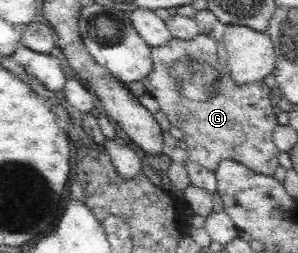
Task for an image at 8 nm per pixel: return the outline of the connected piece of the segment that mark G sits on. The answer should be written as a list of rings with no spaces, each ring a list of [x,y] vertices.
[[[206,34],[188,41],[172,38],[151,54],[154,68],[142,80],[145,91],[154,97],[171,126],[184,132],[187,161],[216,172],[221,162],[229,159],[257,174],[273,176],[281,151],[273,140],[278,122],[265,82],[236,85],[229,76],[223,42]]]

